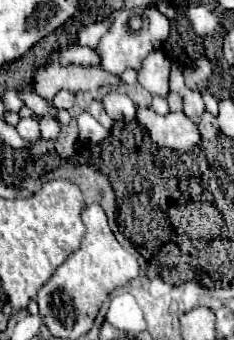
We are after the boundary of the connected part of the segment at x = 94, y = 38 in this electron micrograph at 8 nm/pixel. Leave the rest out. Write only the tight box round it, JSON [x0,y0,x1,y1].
[79,20,111,48]

